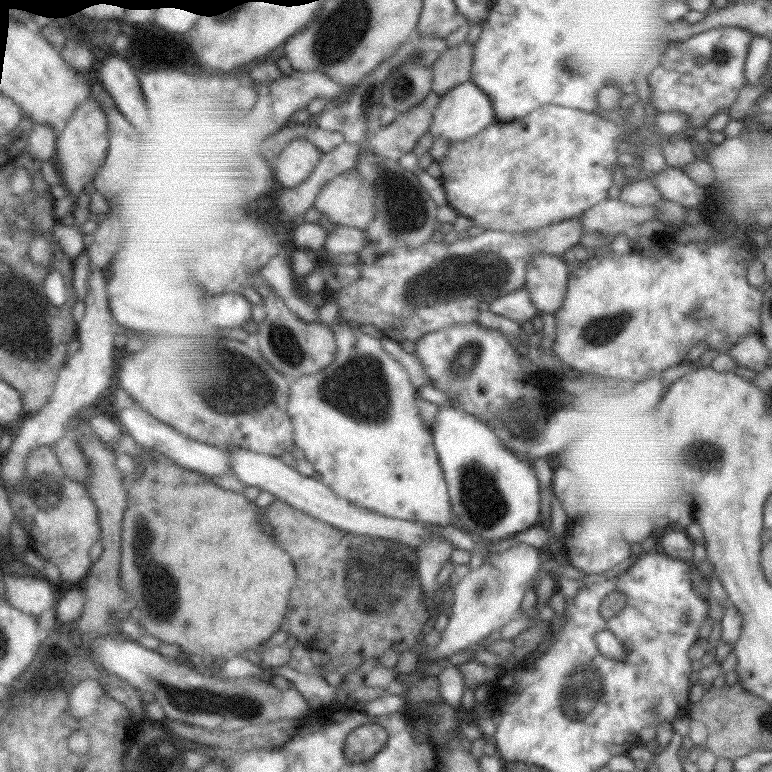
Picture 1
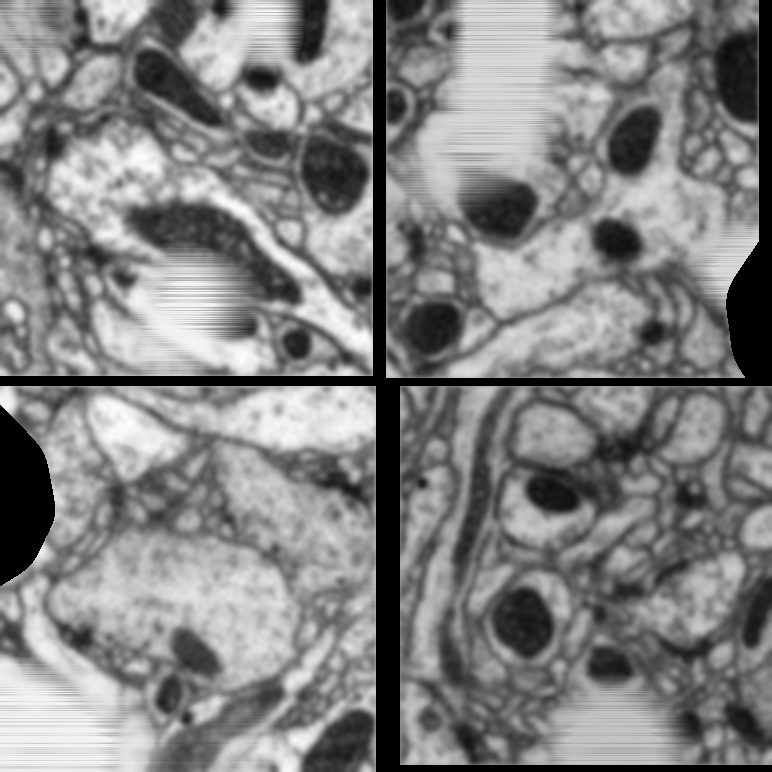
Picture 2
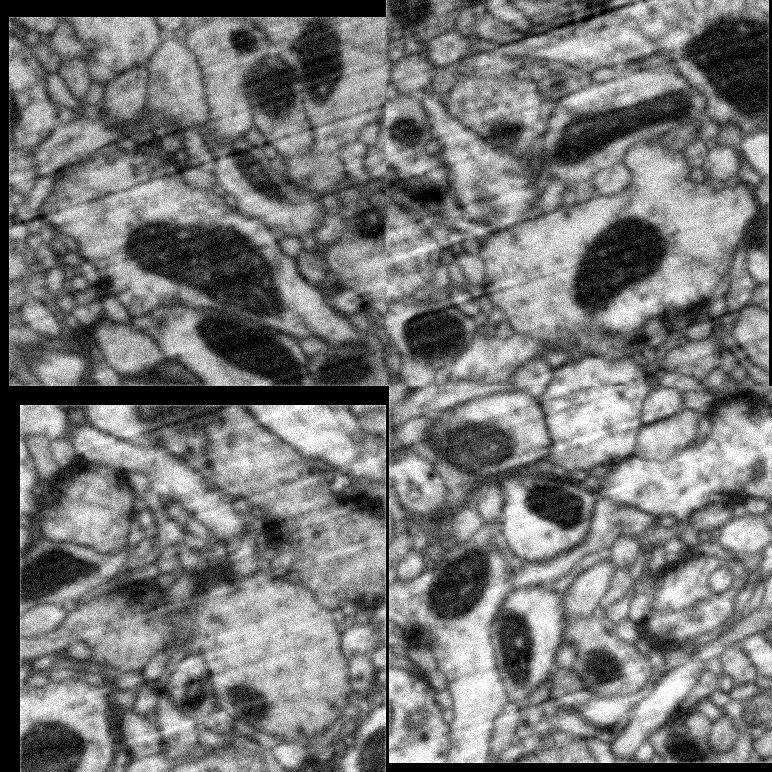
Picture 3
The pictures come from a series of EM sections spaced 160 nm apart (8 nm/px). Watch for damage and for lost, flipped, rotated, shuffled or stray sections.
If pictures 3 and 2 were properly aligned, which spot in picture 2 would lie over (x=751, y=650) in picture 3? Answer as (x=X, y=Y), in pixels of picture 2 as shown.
(x=761, y=652)

